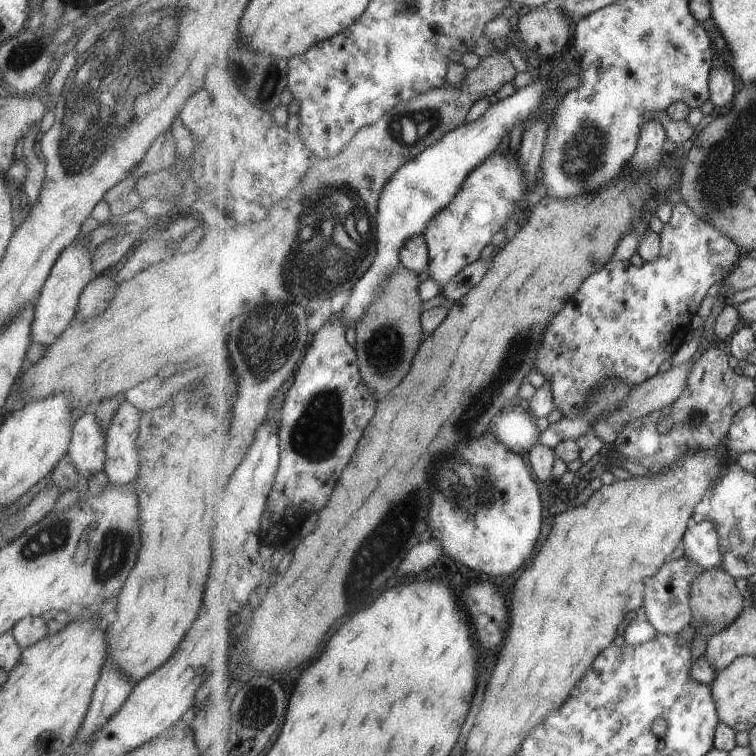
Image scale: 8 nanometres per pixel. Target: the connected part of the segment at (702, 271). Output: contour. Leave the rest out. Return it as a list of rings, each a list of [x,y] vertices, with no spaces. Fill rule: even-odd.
[[[682,199],[674,206],[660,236],[663,246],[657,260],[645,261],[642,266],[633,266],[629,260],[612,260],[587,278],[573,300],[566,302],[566,307],[550,320],[546,335],[543,333],[535,371],[552,382],[556,408],[563,416],[576,419],[586,415],[588,407],[595,401],[594,395],[603,391],[595,384],[604,379],[615,378],[633,387],[657,375],[661,364],[685,344],[685,338],[693,331],[693,324],[698,318],[697,310],[713,284],[723,281],[744,257],[741,246],[715,224],[699,216],[699,212]]]

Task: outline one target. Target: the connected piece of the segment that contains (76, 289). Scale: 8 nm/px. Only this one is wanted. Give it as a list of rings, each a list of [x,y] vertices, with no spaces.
[[[79,234],[75,241],[71,242],[53,262],[47,280],[41,286],[39,296],[34,304],[34,318],[30,326],[32,342],[37,342],[44,347],[55,343],[55,340],[61,336],[61,332],[72,322],[77,309],[78,297],[93,277],[91,250],[87,246],[85,234]]]

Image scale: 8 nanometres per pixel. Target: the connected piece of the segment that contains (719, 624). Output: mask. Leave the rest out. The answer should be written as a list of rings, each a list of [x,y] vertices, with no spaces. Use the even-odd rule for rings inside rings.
[[[711,568],[706,570],[692,586],[692,597],[690,600],[692,613],[694,614],[692,626],[695,629],[695,636],[691,642],[691,654],[693,654],[693,662],[701,657],[706,649],[708,640],[715,634],[719,634],[735,623],[739,619],[744,610],[744,594],[739,592],[735,578],[722,568]]]

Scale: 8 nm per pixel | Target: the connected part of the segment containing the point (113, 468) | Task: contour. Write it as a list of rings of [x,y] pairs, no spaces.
[[[121,399],[105,432],[103,472],[113,488],[129,484],[136,478],[138,466],[135,438],[139,427],[139,412],[135,406]]]

